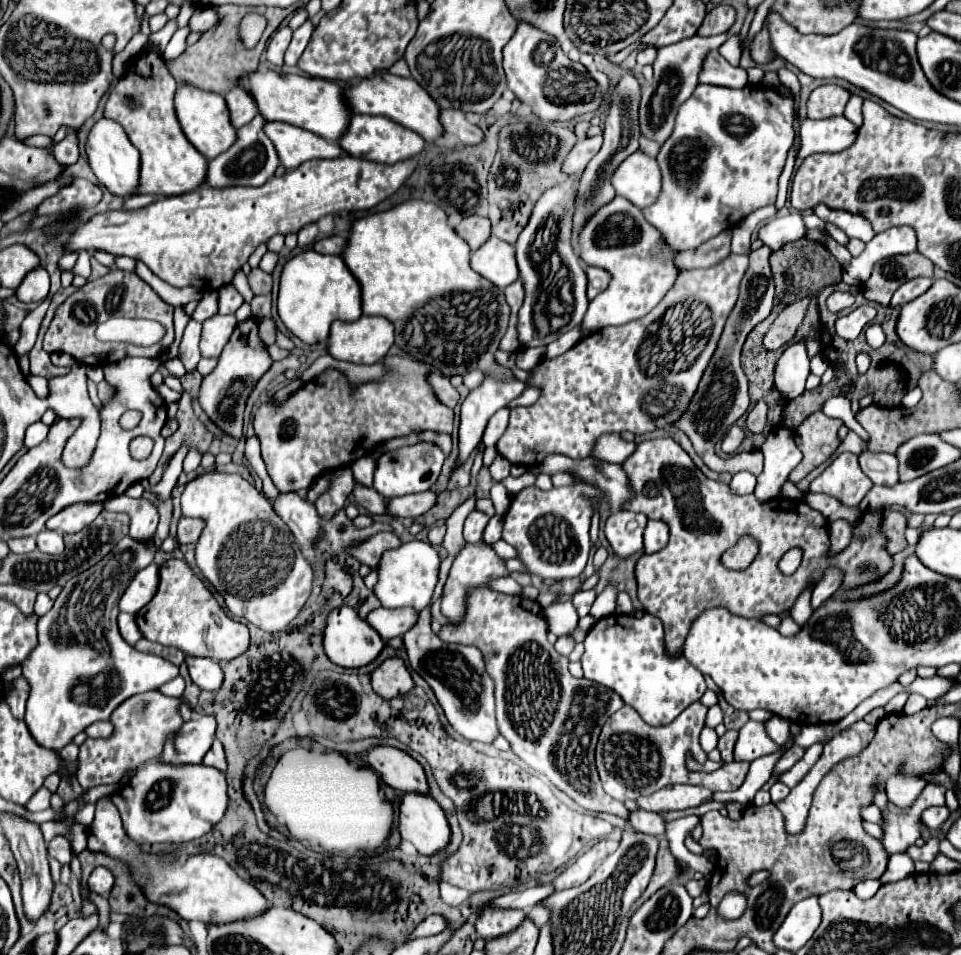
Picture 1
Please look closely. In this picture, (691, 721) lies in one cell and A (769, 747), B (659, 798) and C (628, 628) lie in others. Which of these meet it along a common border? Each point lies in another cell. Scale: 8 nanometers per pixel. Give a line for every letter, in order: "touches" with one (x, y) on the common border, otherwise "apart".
A: touches (742, 760)
B: touches (676, 784)
C: touches (662, 724)

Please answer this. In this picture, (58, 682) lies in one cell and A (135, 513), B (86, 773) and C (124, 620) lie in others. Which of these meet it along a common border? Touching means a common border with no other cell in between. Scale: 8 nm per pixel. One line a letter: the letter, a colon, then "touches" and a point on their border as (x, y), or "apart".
A: touches (139, 542)
B: touches (129, 698)
C: touches (125, 639)

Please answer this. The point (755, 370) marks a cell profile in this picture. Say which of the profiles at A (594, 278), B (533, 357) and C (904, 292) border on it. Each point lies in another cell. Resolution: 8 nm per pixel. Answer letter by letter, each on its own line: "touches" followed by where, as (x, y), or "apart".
A: apart
B: apart
C: apart

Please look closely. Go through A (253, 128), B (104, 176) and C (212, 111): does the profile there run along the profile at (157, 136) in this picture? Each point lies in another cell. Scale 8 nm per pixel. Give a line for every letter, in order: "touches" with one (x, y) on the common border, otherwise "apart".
A: touches (205, 172)
B: touches (131, 144)
C: touches (180, 129)

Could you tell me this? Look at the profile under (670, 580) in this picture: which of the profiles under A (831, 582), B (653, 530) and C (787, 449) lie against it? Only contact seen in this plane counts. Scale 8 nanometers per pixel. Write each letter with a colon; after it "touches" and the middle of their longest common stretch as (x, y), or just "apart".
A: touches (834, 567)
B: touches (668, 535)
C: touches (766, 500)

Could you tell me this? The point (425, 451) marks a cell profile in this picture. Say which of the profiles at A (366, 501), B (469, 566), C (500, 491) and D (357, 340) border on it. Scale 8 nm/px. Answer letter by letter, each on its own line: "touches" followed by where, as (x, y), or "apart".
A: touches (379, 493)
B: apart
C: apart
D: apart

